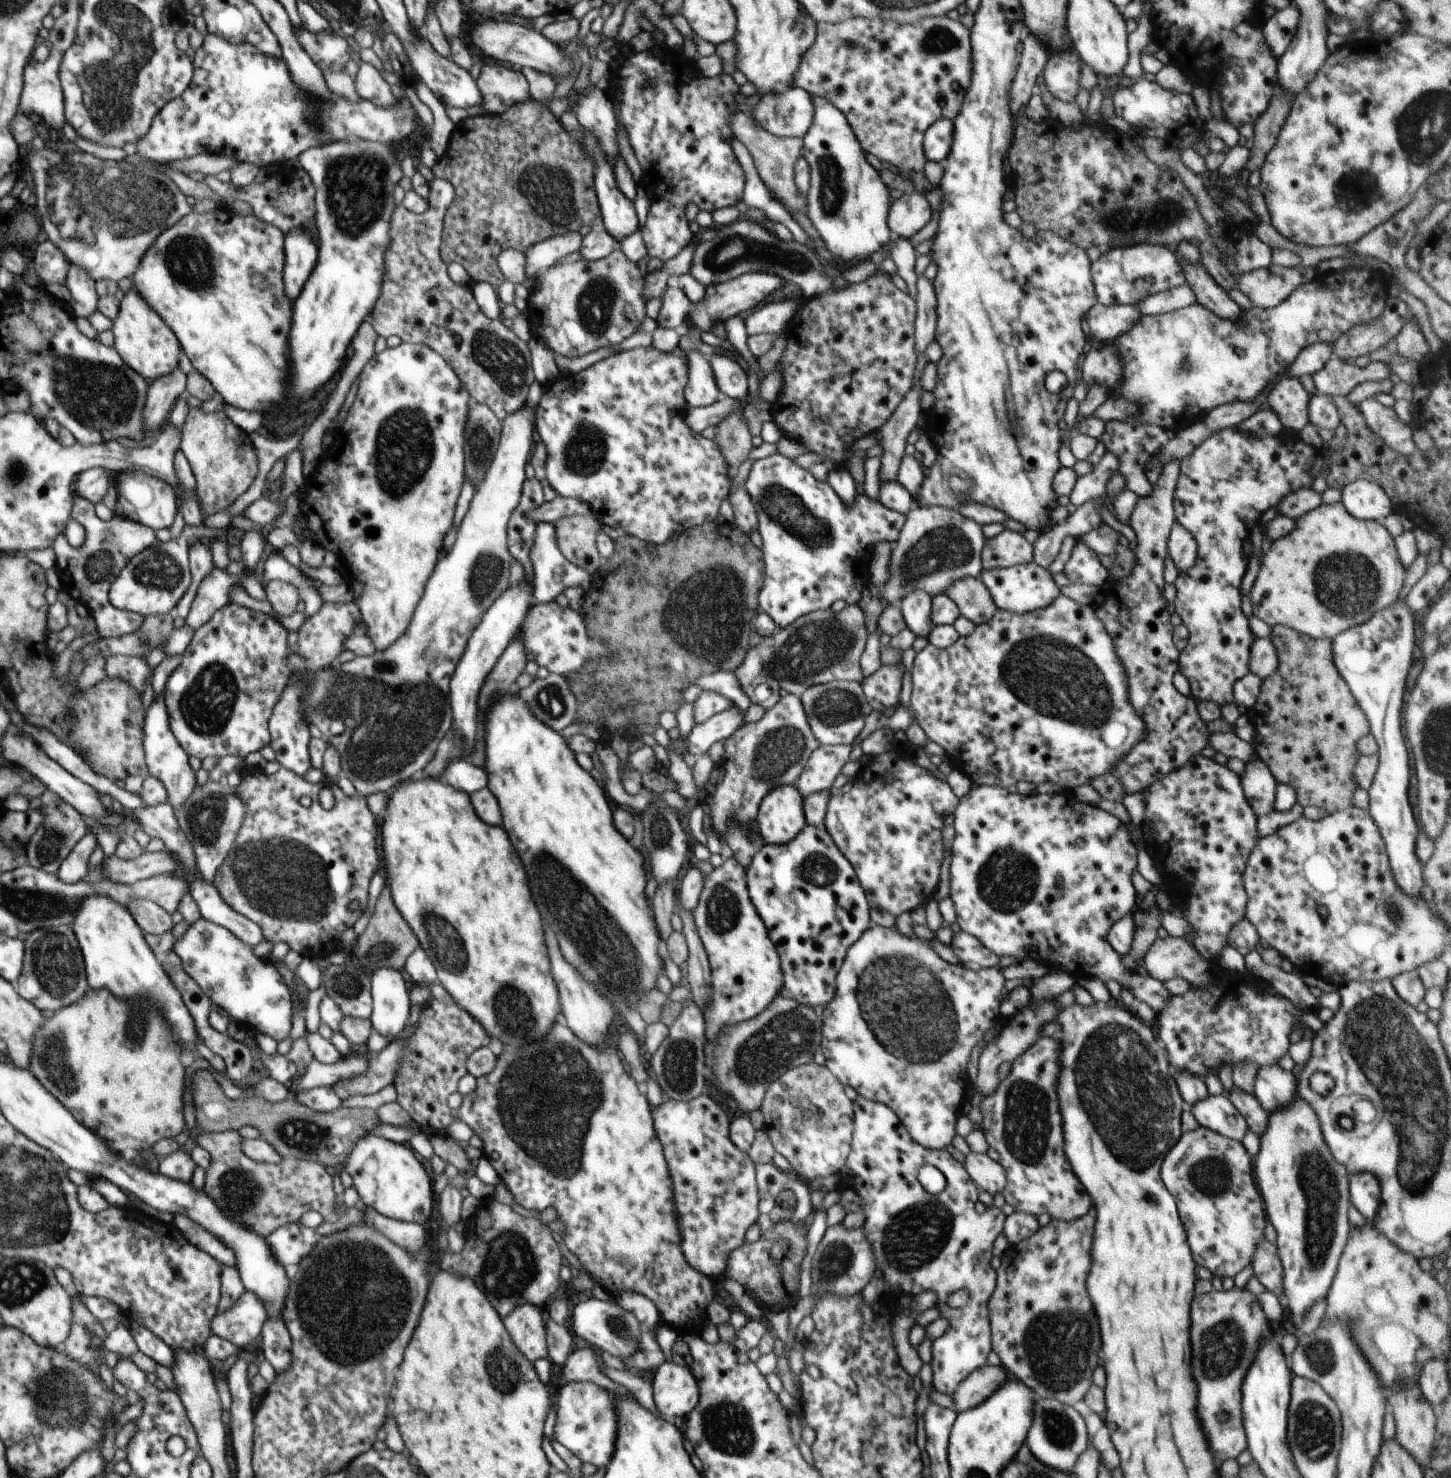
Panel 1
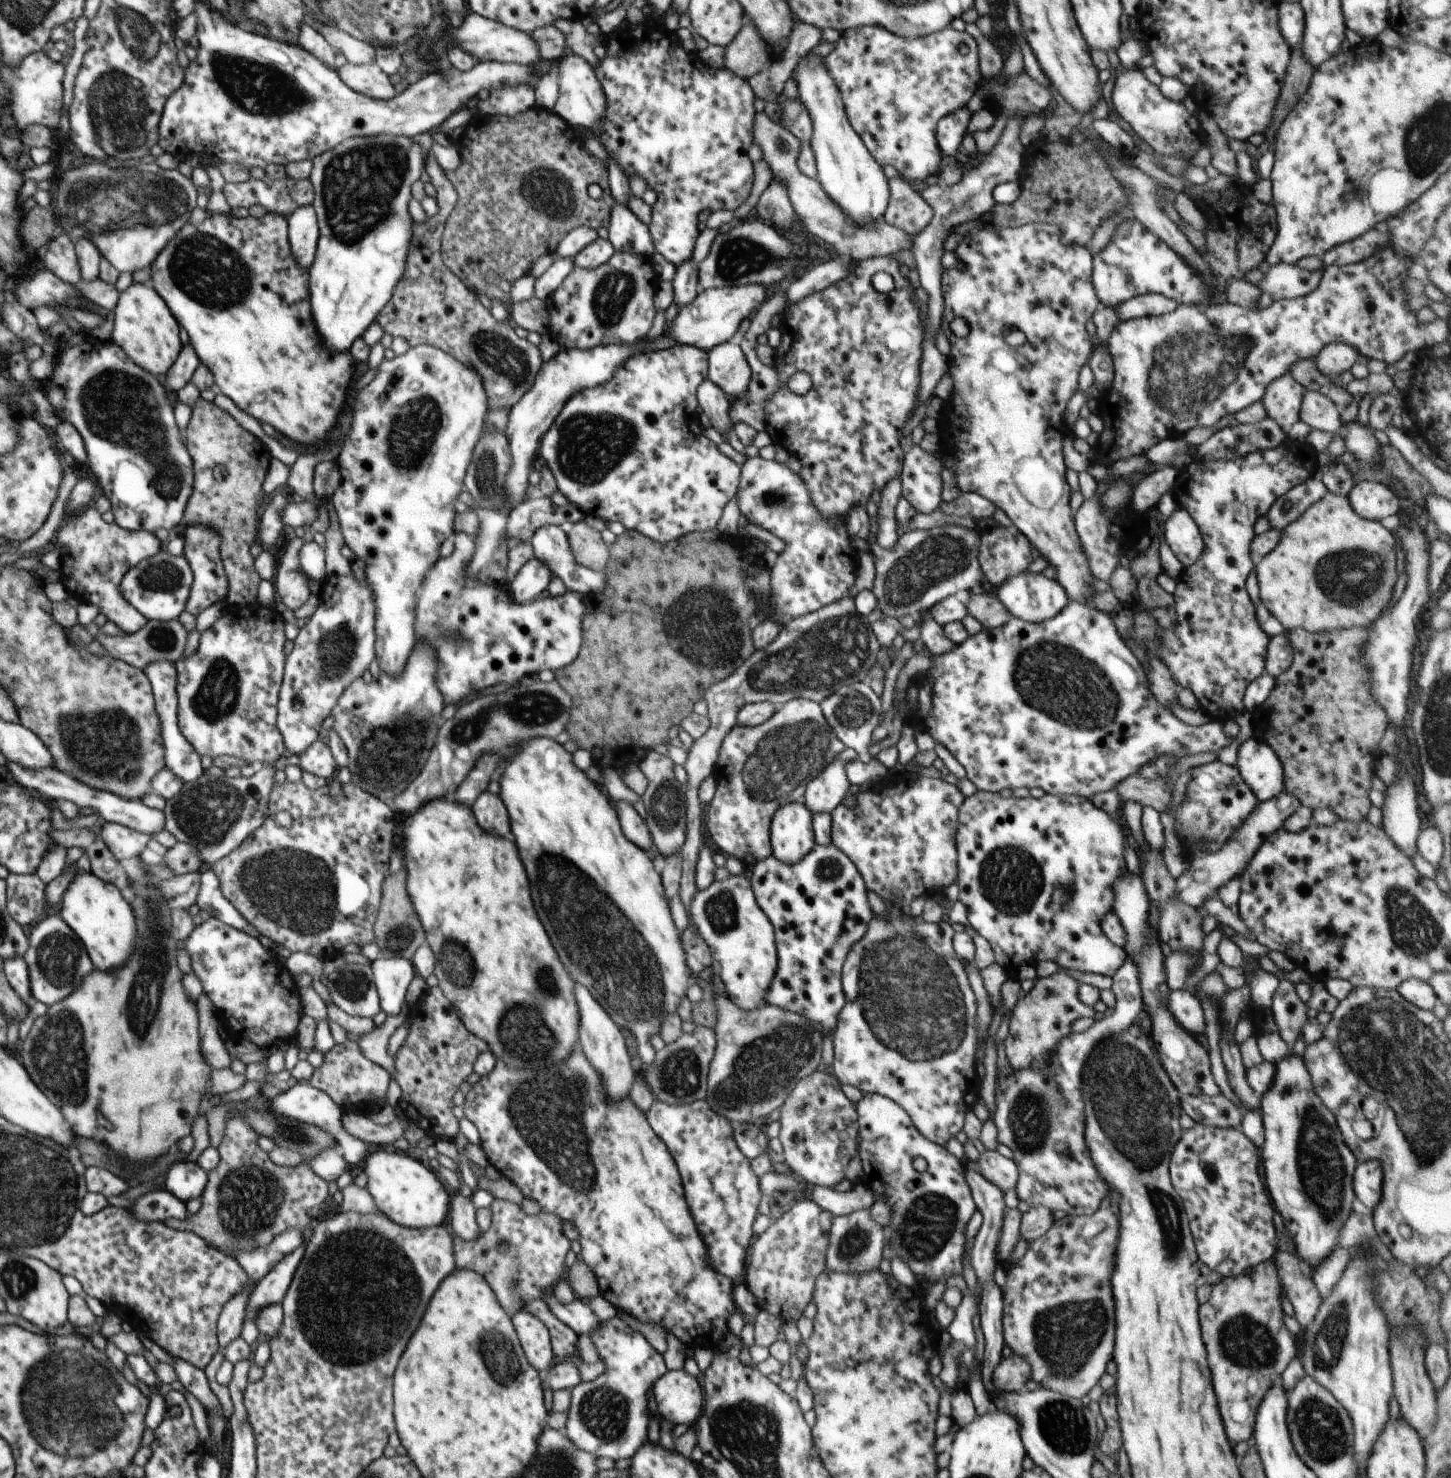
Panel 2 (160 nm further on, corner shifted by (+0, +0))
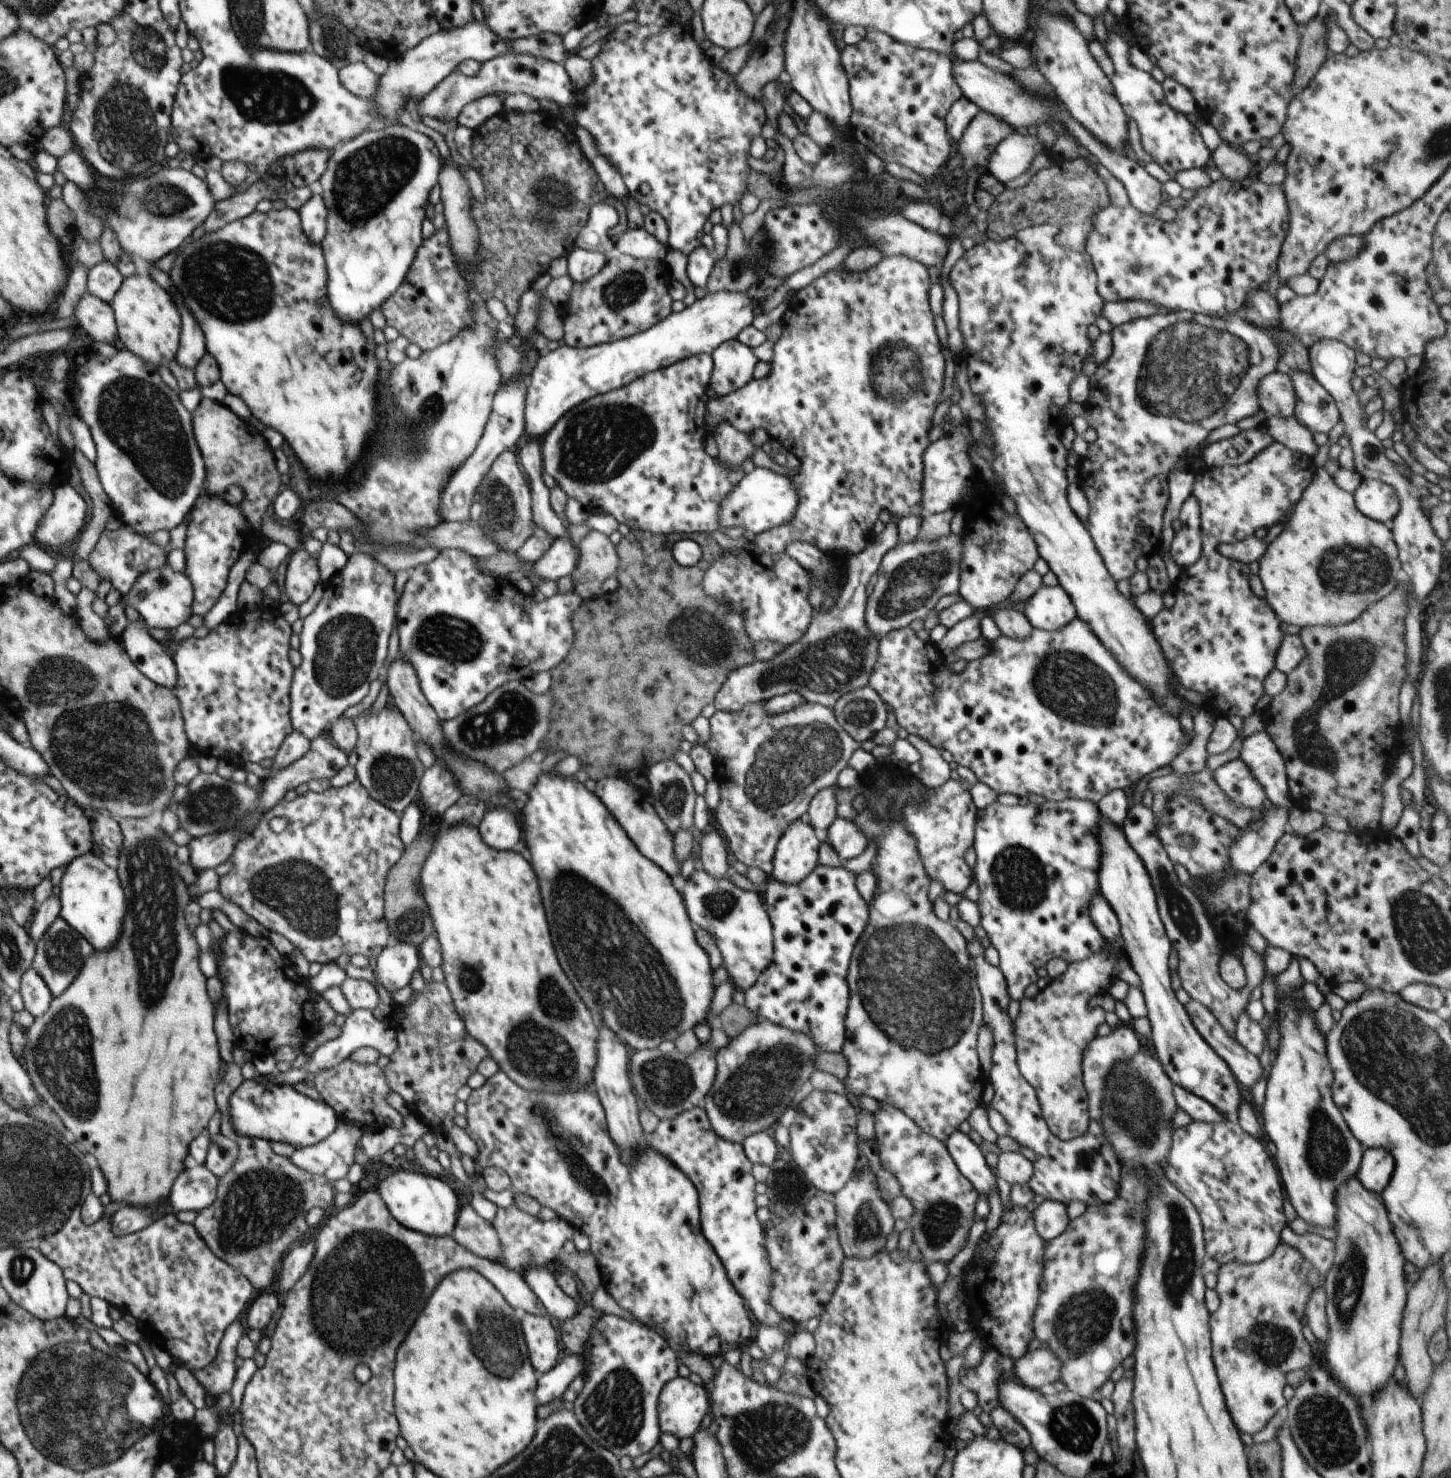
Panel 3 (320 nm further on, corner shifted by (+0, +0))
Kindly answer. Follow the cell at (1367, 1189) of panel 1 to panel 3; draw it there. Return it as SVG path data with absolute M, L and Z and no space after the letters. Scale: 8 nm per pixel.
M1384 1148L1367 1149L1356 1176L1362 1184L1375 1193L1381 1193L1394 1174L1395 1160Z

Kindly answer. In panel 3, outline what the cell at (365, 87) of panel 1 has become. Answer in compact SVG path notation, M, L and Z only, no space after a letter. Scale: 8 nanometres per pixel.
M362 63L347 64L338 71L340 82L358 98L370 100L377 91L379 78L368 66Z

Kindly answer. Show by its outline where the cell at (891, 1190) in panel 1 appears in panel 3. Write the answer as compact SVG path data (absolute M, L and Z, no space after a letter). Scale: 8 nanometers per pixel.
M880 1103L882 1110L873 1114L875 1134L878 1137L880 1164L886 1164L901 1184L902 1194L909 1198L914 1207L913 1215L907 1220L912 1226L913 1251L922 1256L926 1264L933 1262L949 1263L966 1246L970 1227L976 1221L974 1208L979 1192L976 1187L958 1170L944 1141L925 1133L904 1111L888 1103Z

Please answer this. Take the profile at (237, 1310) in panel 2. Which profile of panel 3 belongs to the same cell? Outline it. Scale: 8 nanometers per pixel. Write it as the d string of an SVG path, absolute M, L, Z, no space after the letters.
M238 1320L226 1330L226 1334L220 1345L219 1352L214 1360L200 1370L191 1370L190 1375L195 1378L209 1392L212 1399L221 1394L230 1393L237 1373L236 1360L237 1346L242 1335L246 1334L246 1326L243 1320Z

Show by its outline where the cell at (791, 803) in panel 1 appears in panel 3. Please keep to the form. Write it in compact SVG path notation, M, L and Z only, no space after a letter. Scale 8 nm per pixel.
M806 820L794 821L780 837L773 858L773 871L769 878L786 886L799 885L819 864L819 846L822 835Z

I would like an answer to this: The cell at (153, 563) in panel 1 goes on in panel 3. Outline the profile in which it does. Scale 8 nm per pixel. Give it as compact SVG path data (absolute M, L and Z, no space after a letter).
M166 564L162 568L150 569L141 574L122 603L132 606L148 627L173 630L188 623L188 619L194 614L194 584L185 573L176 572Z

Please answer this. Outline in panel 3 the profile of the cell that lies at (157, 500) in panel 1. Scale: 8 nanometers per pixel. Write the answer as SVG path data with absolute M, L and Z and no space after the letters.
M122 349L113 358L106 358L98 352L86 352L90 359L87 364L82 366L75 366L72 368L70 374L70 388L74 390L74 400L78 406L78 418L86 422L86 426L90 429L92 438L96 445L97 460L95 464L100 482L111 502L111 508L114 514L119 518L122 525L126 524L132 526L136 533L149 534L157 530L175 529L178 525L182 525L188 520L191 510L198 500L198 496L206 490L207 473L206 462L202 451L199 449L198 442L195 438L195 432L192 432L192 416L190 411L183 404L180 404L180 397L172 388L168 388L164 384L164 380L160 378L158 370L154 368L153 364L148 364L140 357L137 357L132 351Z

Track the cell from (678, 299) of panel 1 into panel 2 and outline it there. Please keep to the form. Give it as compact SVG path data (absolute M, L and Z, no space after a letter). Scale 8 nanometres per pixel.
M692 258L677 267L673 279L674 304L678 308L690 304L701 292L699 286L699 265Z

